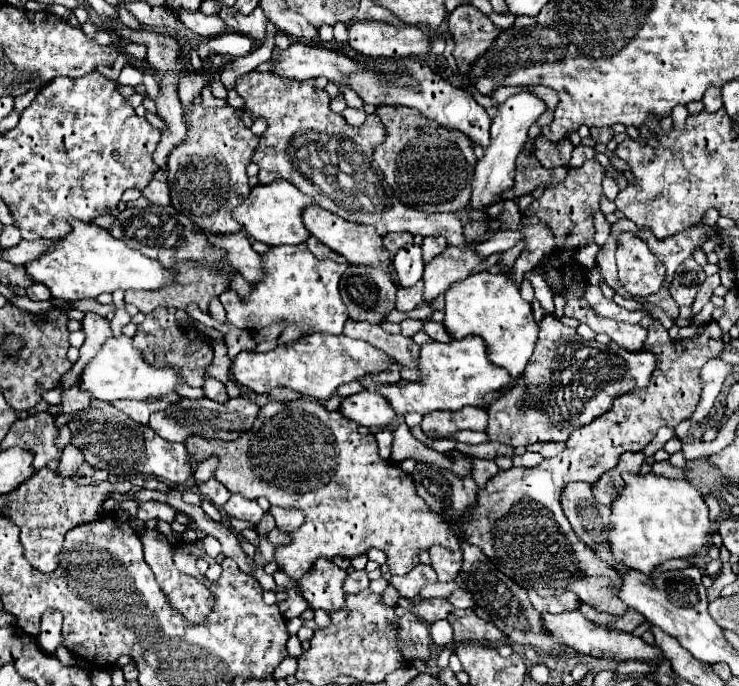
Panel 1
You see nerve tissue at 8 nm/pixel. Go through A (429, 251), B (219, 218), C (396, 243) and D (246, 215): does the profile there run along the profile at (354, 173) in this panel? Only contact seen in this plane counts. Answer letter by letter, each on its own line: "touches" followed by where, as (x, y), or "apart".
A: touches (439, 235)
B: touches (254, 148)
C: touches (399, 231)
D: touches (292, 185)

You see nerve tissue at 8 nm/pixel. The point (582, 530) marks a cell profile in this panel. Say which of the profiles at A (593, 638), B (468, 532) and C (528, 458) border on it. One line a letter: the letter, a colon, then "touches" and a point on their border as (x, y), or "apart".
A: apart
B: touches (574, 530)
C: apart

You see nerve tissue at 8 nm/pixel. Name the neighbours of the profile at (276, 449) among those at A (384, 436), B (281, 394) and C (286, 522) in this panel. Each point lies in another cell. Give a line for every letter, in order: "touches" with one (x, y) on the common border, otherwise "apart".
A: touches (377, 449)
B: touches (286, 401)
C: touches (298, 509)

